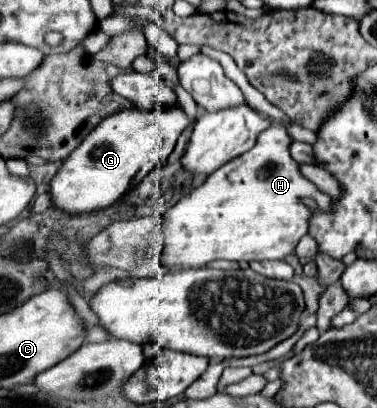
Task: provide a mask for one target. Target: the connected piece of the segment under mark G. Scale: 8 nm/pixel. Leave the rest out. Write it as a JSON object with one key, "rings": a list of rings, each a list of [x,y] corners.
{"rings":[[[180,104],[172,106],[158,106],[154,110],[140,110],[140,108],[124,108],[108,118],[104,118],[82,142],[80,146],[64,160],[62,168],[58,170],[58,174],[52,178],[50,184],[50,194],[52,194],[52,202],[54,206],[70,212],[70,214],[80,214],[80,212],[92,212],[92,210],[100,210],[106,208],[110,204],[114,204],[122,194],[126,194],[128,190],[132,190],[138,180],[142,180],[152,168],[156,168],[158,164],[166,162],[166,158],[170,156],[170,152],[174,150],[174,144],[178,140],[178,136],[182,132],[186,132],[188,128],[192,128],[192,120],[186,116],[186,112],[182,110]]]}

